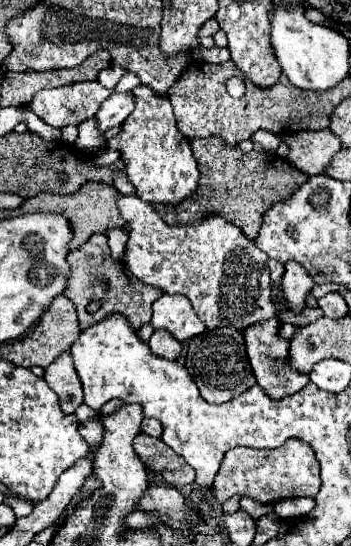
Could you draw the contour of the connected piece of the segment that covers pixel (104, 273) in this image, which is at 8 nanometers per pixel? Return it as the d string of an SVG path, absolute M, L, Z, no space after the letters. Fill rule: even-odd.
M92 235L80 249L70 253L68 263L70 263L72 271L70 271L70 279L68 279L68 287L66 287L64 295L76 305L82 329L102 321L104 315L108 315L108 313L122 313L130 321L130 325L136 329L140 329L144 323L150 321L152 303L162 295L162 291L158 291L158 287L144 285L140 279L134 279L134 275L130 275L130 271L126 271L126 265L110 255L110 247L106 245L106 235ZM92 299L102 301L100 311L94 315L90 315L86 311L86 305Z

